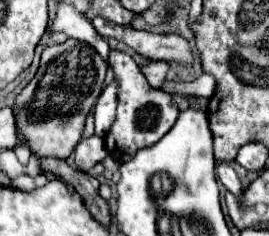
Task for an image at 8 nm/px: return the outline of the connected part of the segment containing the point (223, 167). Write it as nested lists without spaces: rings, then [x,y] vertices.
[[[216,160],[216,174],[218,174],[220,182],[222,182],[234,196],[240,196],[240,194],[242,194],[242,184],[240,184],[234,168],[232,168],[228,162]]]

